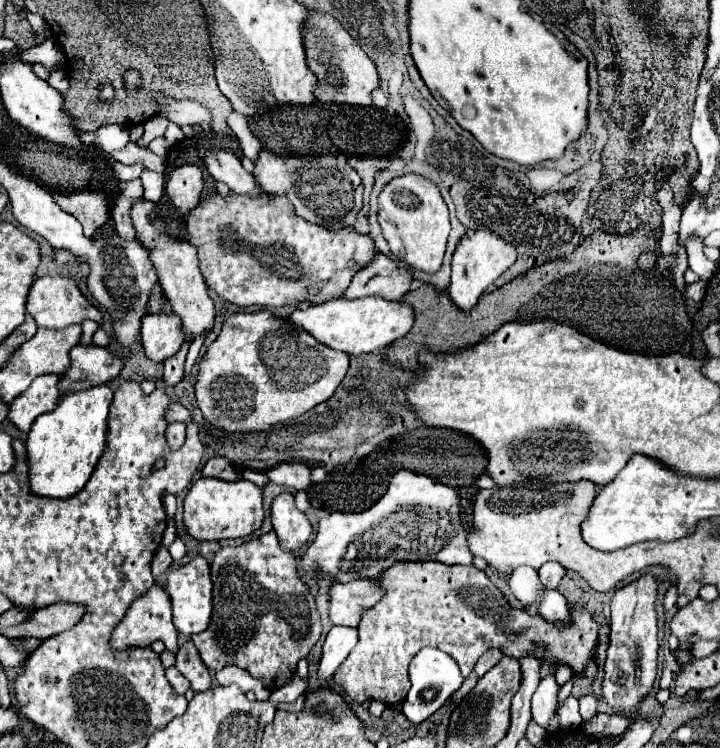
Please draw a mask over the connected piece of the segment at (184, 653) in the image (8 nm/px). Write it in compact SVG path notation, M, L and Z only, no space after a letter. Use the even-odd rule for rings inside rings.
M186 641L184 645L180 645L180 649L176 653L176 667L190 681L190 685L196 693L206 691L210 687L208 667L204 667L200 653L196 651L192 641Z

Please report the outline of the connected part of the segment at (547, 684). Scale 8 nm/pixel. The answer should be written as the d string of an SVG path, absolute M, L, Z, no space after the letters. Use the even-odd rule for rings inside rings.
M550 671L542 681L540 681L540 685L538 685L538 689L536 689L536 693L534 693L534 697L532 697L532 717L534 717L534 721L540 725L540 727L544 727L544 729L548 729L548 725L550 725L550 721L552 721L552 717L554 717L554 709L556 709L556 705L558 705L558 701L556 701L556 697L558 697L558 683L556 683L556 677L554 677L554 673Z

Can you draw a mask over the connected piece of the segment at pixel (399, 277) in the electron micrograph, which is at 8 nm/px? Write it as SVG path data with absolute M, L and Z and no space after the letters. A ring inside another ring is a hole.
M380 251L368 263L368 267L356 271L352 283L344 291L344 299L360 299L360 297L384 297L388 301L398 301L410 287L412 275L406 269L396 267L392 259L382 255Z

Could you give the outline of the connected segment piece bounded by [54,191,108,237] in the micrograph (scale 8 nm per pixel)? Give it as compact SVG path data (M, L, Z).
M82 191L82 193L70 193L70 195L54 195L54 199L60 203L60 207L74 215L82 227L84 235L92 237L100 225L108 219L108 201L98 191Z

